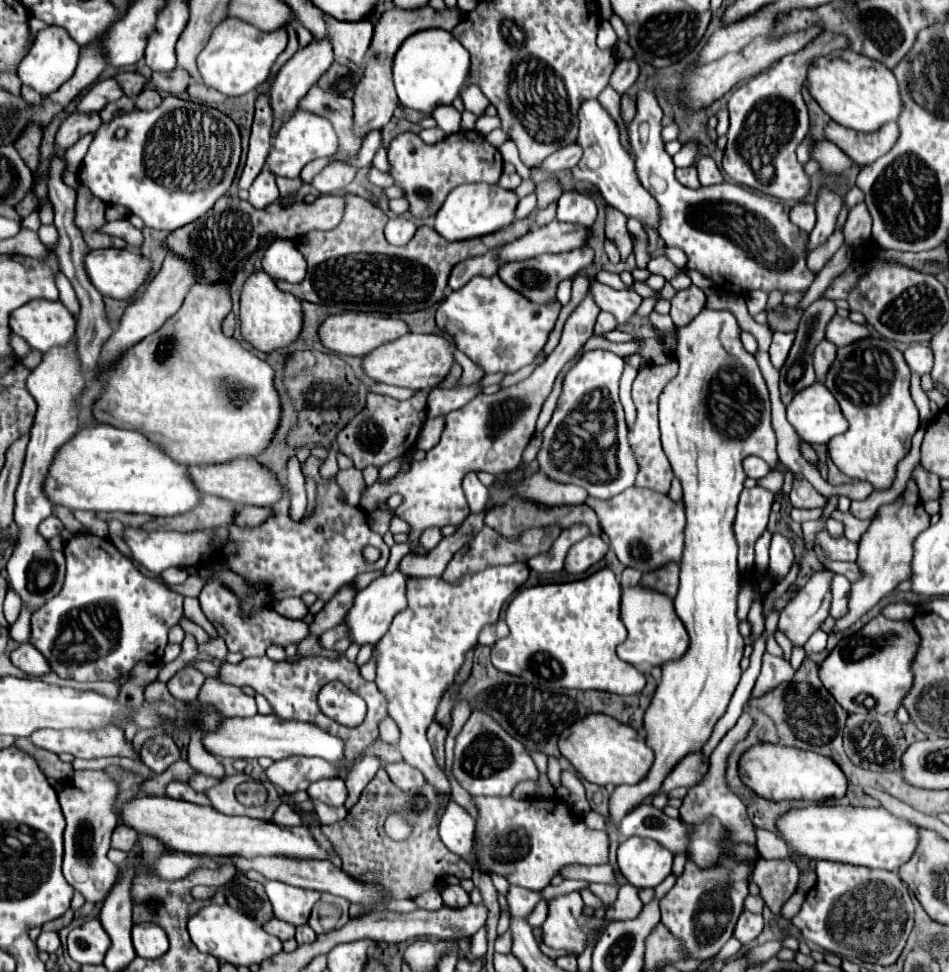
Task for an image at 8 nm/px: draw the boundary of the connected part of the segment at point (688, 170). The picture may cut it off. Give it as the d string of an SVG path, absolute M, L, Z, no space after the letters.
M693 165L691 167L685 167L685 169L675 169L675 177L677 177L677 181L681 185L691 187L691 189L697 189L701 185L699 179L697 179L697 171L695 171Z

